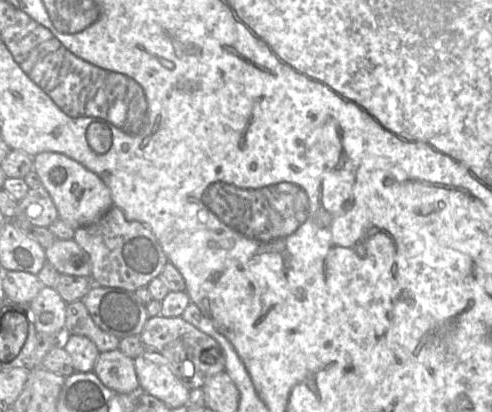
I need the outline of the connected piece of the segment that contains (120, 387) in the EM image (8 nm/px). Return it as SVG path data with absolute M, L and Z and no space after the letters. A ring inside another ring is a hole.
M120 349L100 353L93 372L108 388L123 394L138 394L140 384L134 359Z

